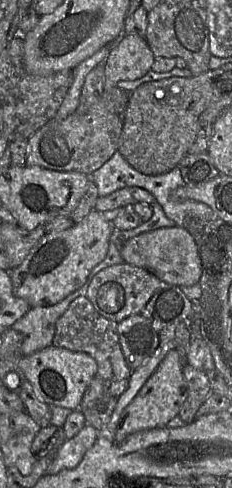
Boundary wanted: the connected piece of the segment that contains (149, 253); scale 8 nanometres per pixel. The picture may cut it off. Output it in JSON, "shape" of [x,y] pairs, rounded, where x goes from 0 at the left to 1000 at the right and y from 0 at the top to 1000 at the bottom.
{"shape":[[[703,465],[556,490],[522,510],[539,539],[629,551],[746,586],[858,582],[871,564],[866,527],[832,484],[789,465]]]}

